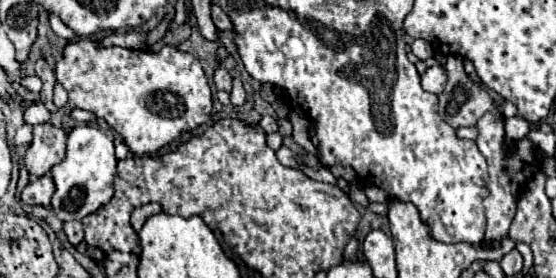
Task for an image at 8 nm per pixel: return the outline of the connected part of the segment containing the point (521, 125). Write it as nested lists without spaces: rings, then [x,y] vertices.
[[[520,115],[506,119],[506,137],[508,137],[508,139],[512,139],[512,141],[522,139],[522,137],[526,135],[526,129],[534,131],[536,127],[534,127],[534,123],[530,123],[528,119],[524,119],[524,117],[520,117]]]

